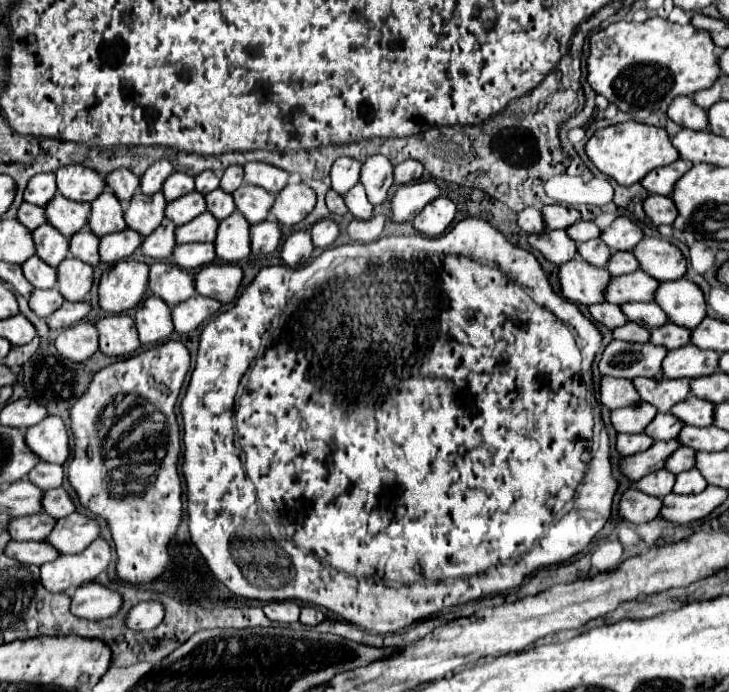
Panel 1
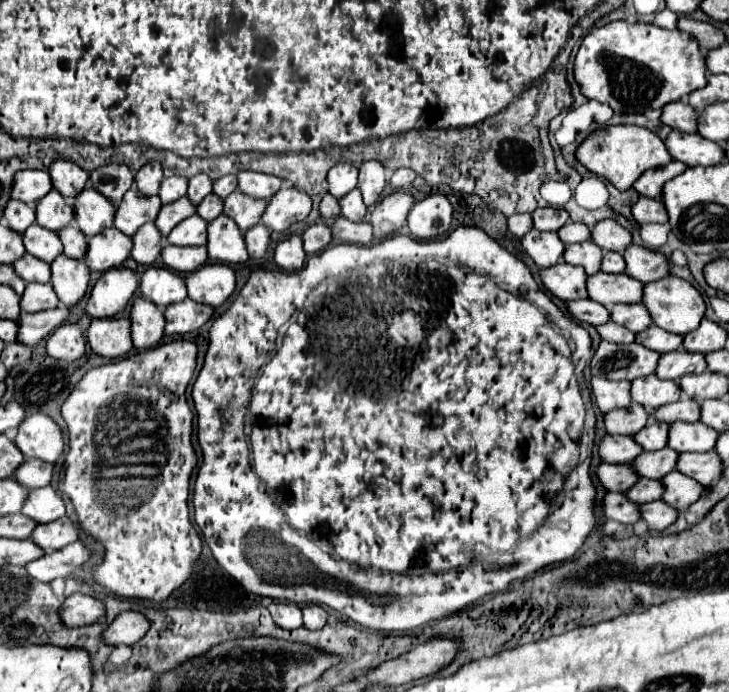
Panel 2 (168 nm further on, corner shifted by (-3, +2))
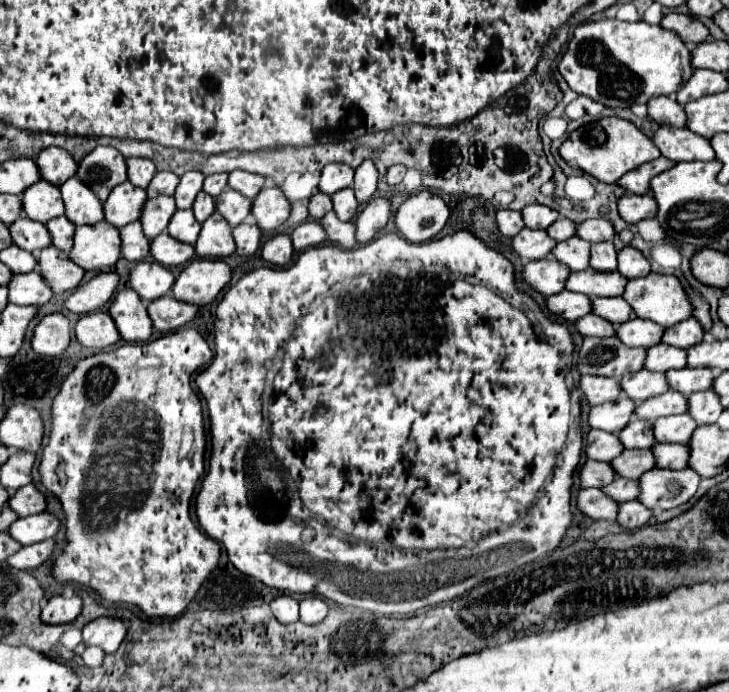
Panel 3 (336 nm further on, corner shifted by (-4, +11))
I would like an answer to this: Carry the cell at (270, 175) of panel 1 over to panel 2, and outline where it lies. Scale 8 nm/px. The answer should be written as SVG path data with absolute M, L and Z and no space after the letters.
M239 171L239 191L257 199L271 199L283 185L281 177L259 173L259 171Z

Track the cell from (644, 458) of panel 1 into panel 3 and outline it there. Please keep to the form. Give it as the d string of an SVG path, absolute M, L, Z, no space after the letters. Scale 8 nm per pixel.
M586 460L578 476L580 476L580 488L592 488L592 486L602 488L604 484L610 484L616 478L608 462L596 462L596 460Z

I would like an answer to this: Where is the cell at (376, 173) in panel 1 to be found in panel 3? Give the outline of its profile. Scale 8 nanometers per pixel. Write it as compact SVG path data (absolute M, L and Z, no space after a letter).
M364 160L358 168L356 168L356 174L354 174L354 194L356 194L356 200L360 204L368 202L372 198L372 194L376 192L376 182L378 182L378 170L374 166L372 160Z

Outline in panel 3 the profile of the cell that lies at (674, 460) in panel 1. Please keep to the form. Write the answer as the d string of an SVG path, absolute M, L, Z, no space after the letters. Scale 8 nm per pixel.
M624 450L620 456L610 460L610 466L616 476L636 480L646 470L654 468L654 456L650 450Z

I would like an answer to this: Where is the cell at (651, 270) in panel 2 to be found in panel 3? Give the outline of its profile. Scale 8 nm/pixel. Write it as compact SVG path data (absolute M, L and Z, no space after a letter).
M626 246L618 252L618 268L624 278L640 278L650 274L650 262L644 258L644 254L632 246Z

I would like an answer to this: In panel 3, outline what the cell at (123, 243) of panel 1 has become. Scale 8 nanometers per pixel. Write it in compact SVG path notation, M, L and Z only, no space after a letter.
M108 222L76 226L70 260L84 270L102 270L114 266L120 258L120 234Z

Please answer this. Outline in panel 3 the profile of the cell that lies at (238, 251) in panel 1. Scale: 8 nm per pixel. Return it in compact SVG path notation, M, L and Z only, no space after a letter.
M214 212L206 222L202 222L202 230L194 244L196 256L224 258L224 256L230 256L234 248L236 246L232 240L232 228L218 212Z

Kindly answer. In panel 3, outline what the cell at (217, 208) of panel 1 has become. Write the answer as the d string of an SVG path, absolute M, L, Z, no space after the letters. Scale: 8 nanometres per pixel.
M200 192L200 194L196 196L196 200L194 200L194 206L192 206L194 218L196 218L198 222L204 222L214 210L216 210L216 206L214 206L214 198L208 196L206 192Z

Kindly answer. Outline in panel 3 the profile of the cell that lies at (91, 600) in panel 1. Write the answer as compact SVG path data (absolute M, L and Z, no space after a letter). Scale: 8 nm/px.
M74 594L72 598L54 596L46 602L40 612L40 620L44 624L70 624L82 610L82 600Z

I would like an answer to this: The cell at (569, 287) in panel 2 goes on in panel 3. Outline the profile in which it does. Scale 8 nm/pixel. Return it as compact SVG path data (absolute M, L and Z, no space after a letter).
M552 258L526 262L522 268L522 280L542 296L552 296L562 292L566 278L568 278L568 268Z

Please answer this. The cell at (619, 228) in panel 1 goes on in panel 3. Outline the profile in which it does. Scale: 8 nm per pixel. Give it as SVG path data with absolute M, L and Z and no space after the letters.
M596 218L596 220L586 220L582 224L578 224L576 228L576 236L580 236L586 242L604 242L604 240L612 240L614 238L614 226L604 220L604 218Z

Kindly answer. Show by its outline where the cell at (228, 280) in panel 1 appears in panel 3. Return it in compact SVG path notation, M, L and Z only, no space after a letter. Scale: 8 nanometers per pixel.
M196 258L180 270L172 286L172 296L180 302L206 306L216 300L230 282L230 266L222 260Z

